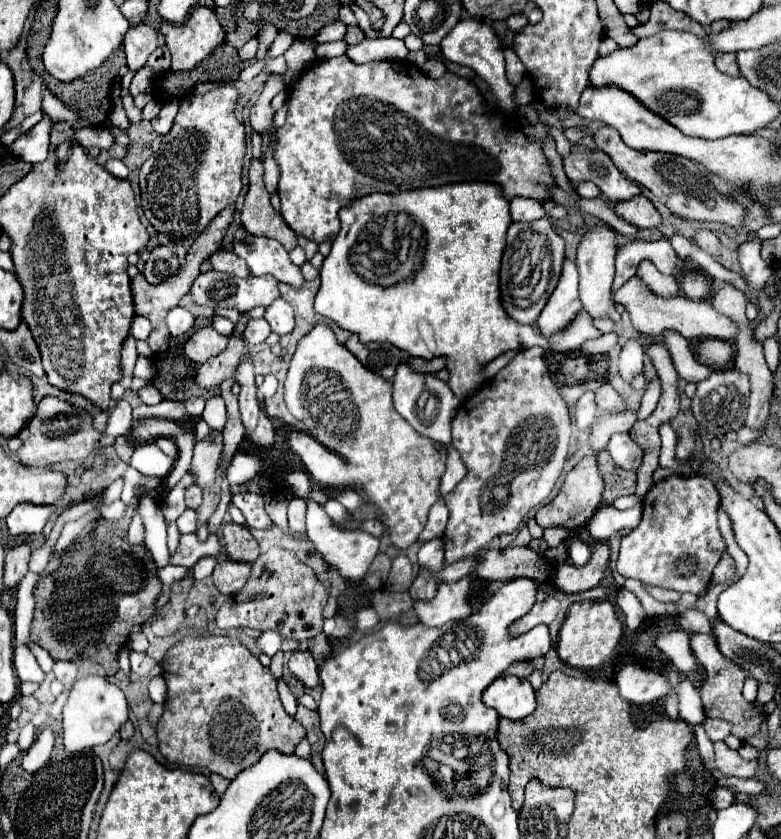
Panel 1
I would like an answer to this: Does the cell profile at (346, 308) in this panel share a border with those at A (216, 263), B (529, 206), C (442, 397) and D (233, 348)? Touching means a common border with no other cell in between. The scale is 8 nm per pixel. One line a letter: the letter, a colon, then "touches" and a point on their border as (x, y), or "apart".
A: apart
B: touches (509, 211)
C: touches (453, 391)
D: apart

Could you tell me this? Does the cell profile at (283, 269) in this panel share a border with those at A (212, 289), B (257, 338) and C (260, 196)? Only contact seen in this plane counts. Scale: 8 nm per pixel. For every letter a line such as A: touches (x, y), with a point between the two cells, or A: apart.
A: touches (266, 274)
B: apart
C: touches (265, 236)

